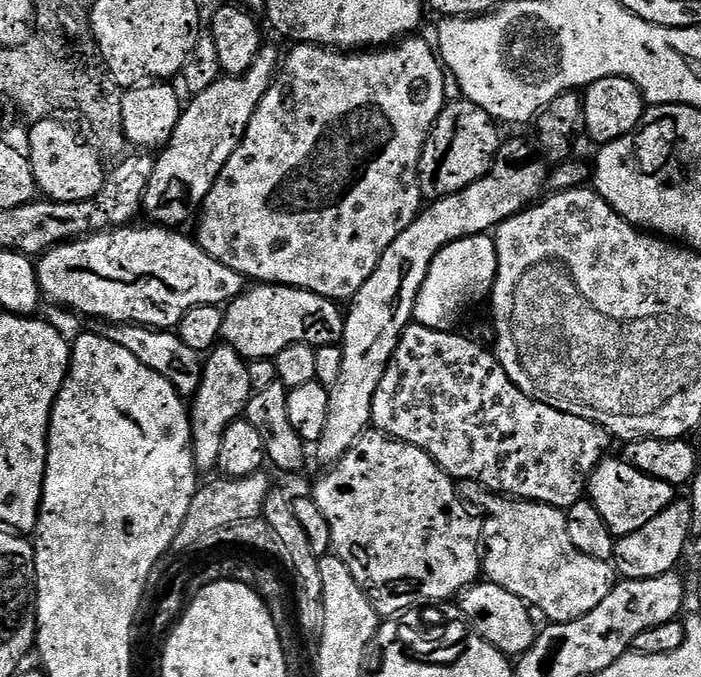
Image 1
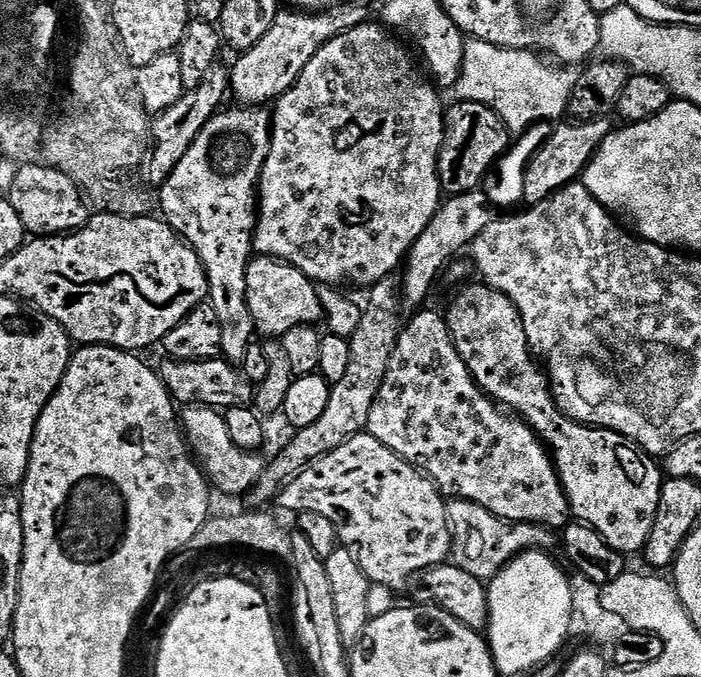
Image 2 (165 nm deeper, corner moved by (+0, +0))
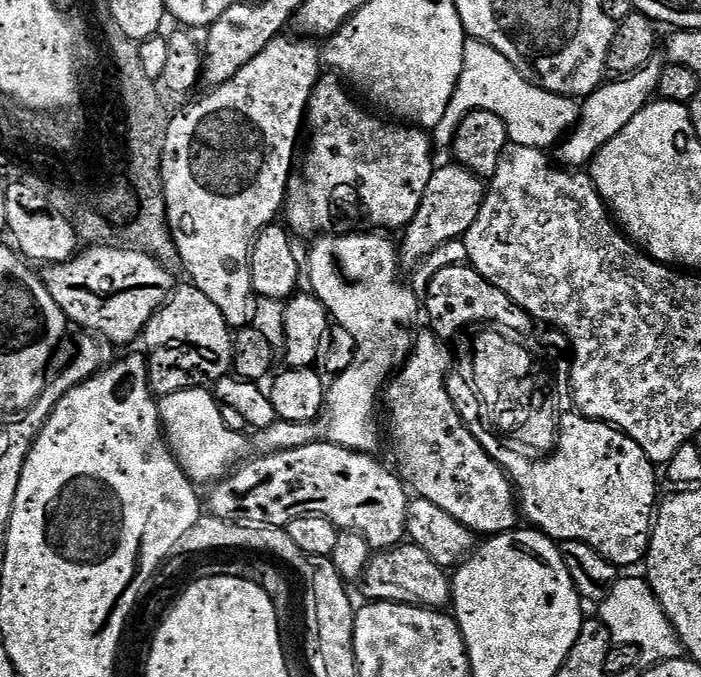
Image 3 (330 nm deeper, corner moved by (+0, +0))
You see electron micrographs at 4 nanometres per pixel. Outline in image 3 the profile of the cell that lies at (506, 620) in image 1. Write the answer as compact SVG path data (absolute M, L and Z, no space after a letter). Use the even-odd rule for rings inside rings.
M401 542L394 548L377 551L368 560L362 577L364 600L378 604L409 604L415 608L444 610L452 599L449 573L426 550L411 542Z

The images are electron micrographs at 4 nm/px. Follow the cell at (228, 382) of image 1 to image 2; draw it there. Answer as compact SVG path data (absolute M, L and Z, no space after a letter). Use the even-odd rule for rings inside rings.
M235 106L227 112L221 110L202 126L198 138L186 150L182 162L174 166L170 178L159 185L160 208L163 219L175 230L185 242L198 254L208 279L208 299L218 322L222 326L221 353L229 361L243 361L250 344L253 343L256 324L250 314L248 305L248 287L246 270L249 260L254 256L254 233L258 215L258 189L262 166L270 154L272 137L272 117L260 106Z

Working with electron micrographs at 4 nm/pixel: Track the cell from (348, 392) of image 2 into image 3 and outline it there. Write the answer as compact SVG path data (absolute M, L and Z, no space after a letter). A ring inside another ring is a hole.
M457 164L437 167L426 186L418 214L403 231L404 238L398 248L401 269L414 272L423 265L426 257L437 252L442 245L461 239L478 218L485 195L486 186L481 177Z

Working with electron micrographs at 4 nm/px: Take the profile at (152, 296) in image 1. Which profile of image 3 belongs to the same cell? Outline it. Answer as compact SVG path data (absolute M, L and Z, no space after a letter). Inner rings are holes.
M109 244L88 246L83 252L84 249L64 264L53 264L43 269L42 279L54 302L58 302L64 315L75 327L77 324L78 327L85 328L85 333L95 334L109 345L139 341L150 318L166 303L178 281L168 273L169 269L165 265L147 252L139 252L133 248L111 248Z

